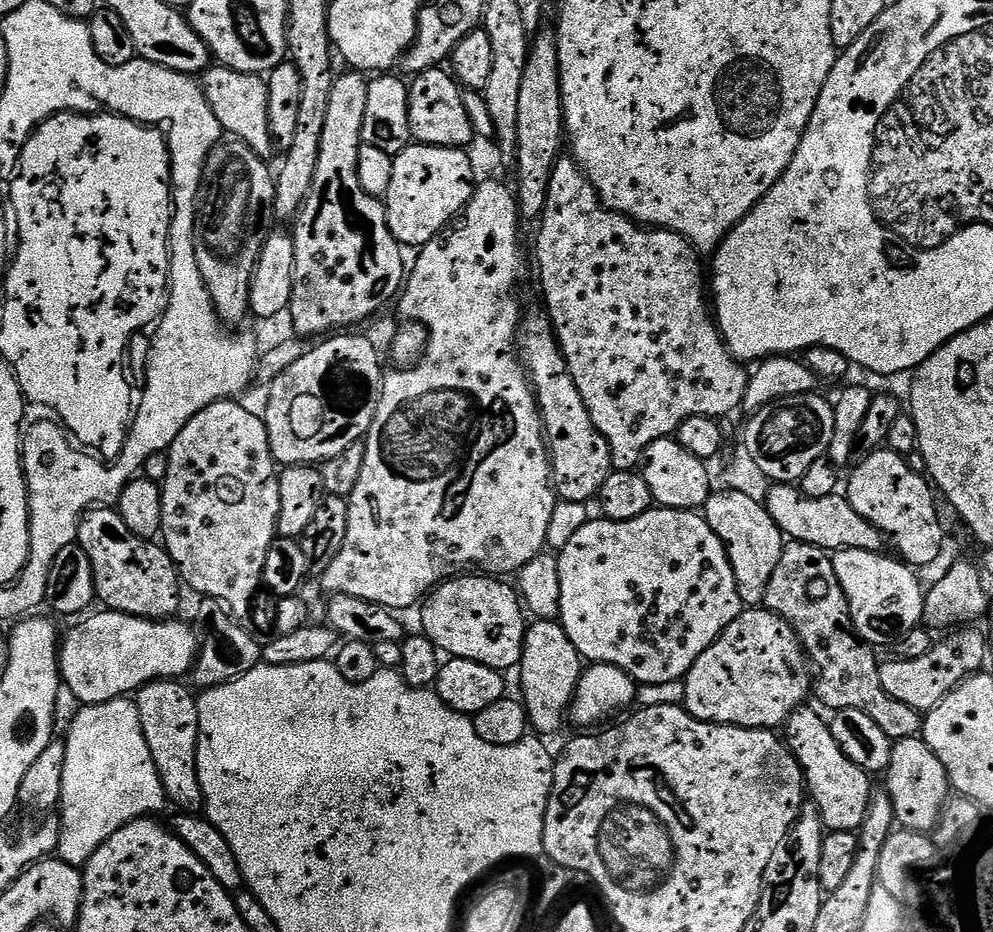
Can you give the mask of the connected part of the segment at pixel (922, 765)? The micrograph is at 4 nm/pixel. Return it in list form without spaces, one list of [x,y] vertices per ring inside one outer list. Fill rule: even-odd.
[[[920,736],[897,740],[892,745],[892,760],[888,763],[886,791],[894,802],[896,824],[909,832],[927,832],[940,821],[944,805],[950,799],[948,772],[942,766],[938,754]]]

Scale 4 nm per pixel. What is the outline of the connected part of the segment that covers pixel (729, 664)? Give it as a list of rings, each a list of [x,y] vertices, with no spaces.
[[[752,606],[741,611],[724,633],[694,662],[688,675],[684,677],[683,707],[696,720],[705,720],[707,724],[733,724],[739,728],[763,728],[776,730],[787,725],[788,719],[814,688],[814,669],[804,647],[800,644],[796,632],[776,613],[763,606]]]

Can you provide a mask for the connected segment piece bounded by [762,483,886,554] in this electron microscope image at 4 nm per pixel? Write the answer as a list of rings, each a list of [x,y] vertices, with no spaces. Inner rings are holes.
[[[773,483],[771,487],[768,497],[763,497],[762,503],[768,509],[770,518],[774,518],[774,522],[789,541],[813,544],[829,554],[835,554],[841,548],[878,553],[885,551],[884,533],[878,531],[870,522],[866,522],[866,518],[862,518],[862,514],[858,514],[858,510],[854,510],[854,506],[850,506],[850,502],[843,495],[810,498],[804,495],[799,487],[790,484]]]

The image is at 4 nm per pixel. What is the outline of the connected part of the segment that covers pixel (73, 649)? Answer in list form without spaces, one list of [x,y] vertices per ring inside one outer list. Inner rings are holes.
[[[100,610],[97,616],[91,616],[70,629],[58,648],[63,683],[81,700],[81,705],[118,700],[139,692],[153,680],[176,680],[191,673],[198,651],[193,625],[191,628],[183,624],[180,618],[155,621],[111,610]]]

